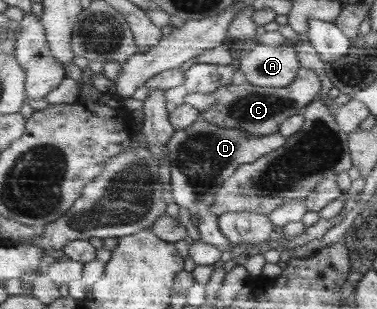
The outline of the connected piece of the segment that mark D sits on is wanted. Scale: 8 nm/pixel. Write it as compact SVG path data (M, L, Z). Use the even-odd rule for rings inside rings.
M207 119L196 120L189 127L174 133L167 146L171 165L172 198L179 207L189 210L191 216L201 216L201 221L197 226L199 241L211 244L221 251L233 248L232 242L229 242L219 231L217 217L208 212L215 199L216 189L223 184L225 179L235 173L238 166L254 163L261 156L284 146L286 140L287 138L278 132L267 135L249 135L241 129L221 127Z

